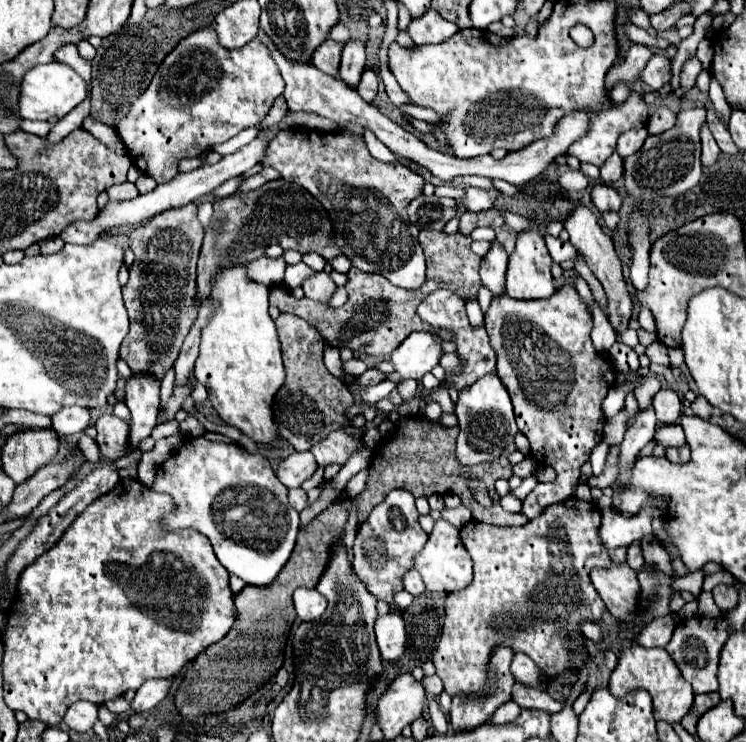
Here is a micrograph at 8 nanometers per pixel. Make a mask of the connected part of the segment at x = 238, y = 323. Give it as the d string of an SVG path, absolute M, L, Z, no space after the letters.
M233 266L217 274L213 278L213 290L209 296L209 302L215 304L215 314L211 316L209 324L203 328L201 352L195 362L195 376L199 382L205 384L209 392L209 400L217 410L217 414L221 416L221 420L227 426L235 426L237 430L241 430L255 444L263 444L263 446L277 444L279 440L279 430L275 430L271 402L285 382L285 370L281 362L281 344L277 338L275 324L267 312L269 308L267 296L269 296L269 288L263 284L251 282L245 274L245 266Z

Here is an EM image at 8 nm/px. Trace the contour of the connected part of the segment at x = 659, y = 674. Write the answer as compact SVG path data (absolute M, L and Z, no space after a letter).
M633 644L629 650L621 654L621 660L617 668L611 674L609 680L609 692L617 698L629 694L631 690L647 690L653 698L653 714L657 720L665 720L669 724L681 722L681 718L691 710L693 706L693 690L689 682L679 674L679 668L671 660L665 648L643 648L639 644Z

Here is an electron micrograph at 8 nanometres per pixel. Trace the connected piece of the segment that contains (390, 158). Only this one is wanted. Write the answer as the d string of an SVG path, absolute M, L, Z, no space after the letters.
M364 129L364 140L370 154L379 161L385 163L394 163L398 159L390 150L367 129Z

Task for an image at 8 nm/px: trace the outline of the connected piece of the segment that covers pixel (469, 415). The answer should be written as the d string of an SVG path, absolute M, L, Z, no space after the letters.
M487 374L487 378L479 378L459 394L455 404L455 414L459 418L459 436L455 442L455 456L463 466L489 462L501 456L501 452L513 442L517 430L513 406L507 388L503 386L497 374Z

